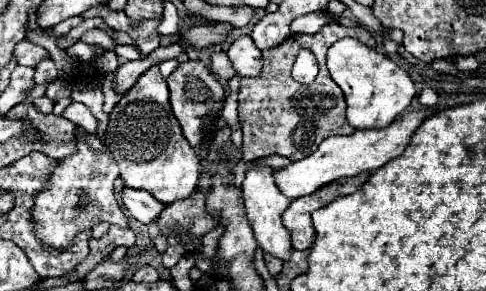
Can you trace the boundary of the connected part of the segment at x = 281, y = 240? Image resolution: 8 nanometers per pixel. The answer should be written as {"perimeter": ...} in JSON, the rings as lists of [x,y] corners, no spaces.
{"perimeter":[[[248,167],[246,171],[246,179],[242,183],[242,195],[244,195],[244,205],[246,205],[246,219],[252,225],[252,231],[256,235],[258,247],[272,255],[278,257],[282,261],[288,261],[292,255],[292,243],[290,243],[290,233],[286,231],[286,227],[282,225],[282,213],[288,207],[290,199],[276,187],[274,179],[272,179],[272,171],[270,167]]]}

